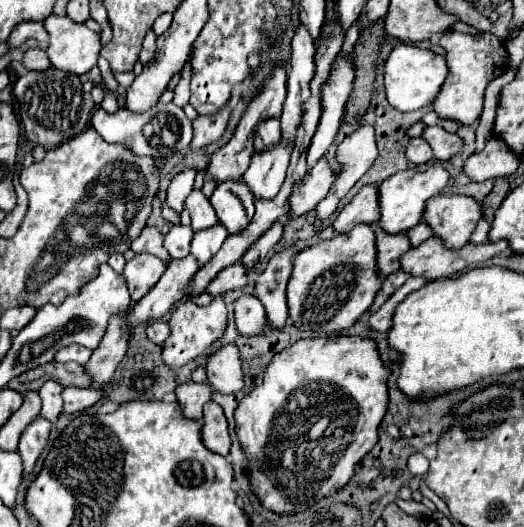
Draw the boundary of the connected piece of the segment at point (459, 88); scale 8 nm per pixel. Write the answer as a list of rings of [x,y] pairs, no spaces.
[[[446,31],[440,37],[440,47],[446,49],[446,63],[448,63],[448,77],[432,103],[436,115],[440,119],[452,119],[460,125],[472,125],[480,113],[484,103],[484,91],[492,79],[502,75],[508,69],[508,53],[504,43],[492,33],[478,33],[466,35],[458,31]]]

